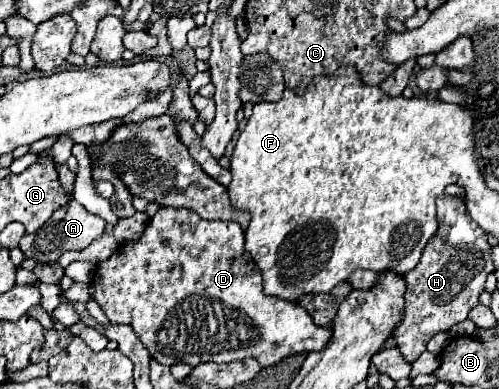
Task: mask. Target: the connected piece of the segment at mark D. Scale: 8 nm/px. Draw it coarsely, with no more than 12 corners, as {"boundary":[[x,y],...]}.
{"boundary":[[157,211],[93,275],[161,365],[271,367],[331,327],[239,223]]}

